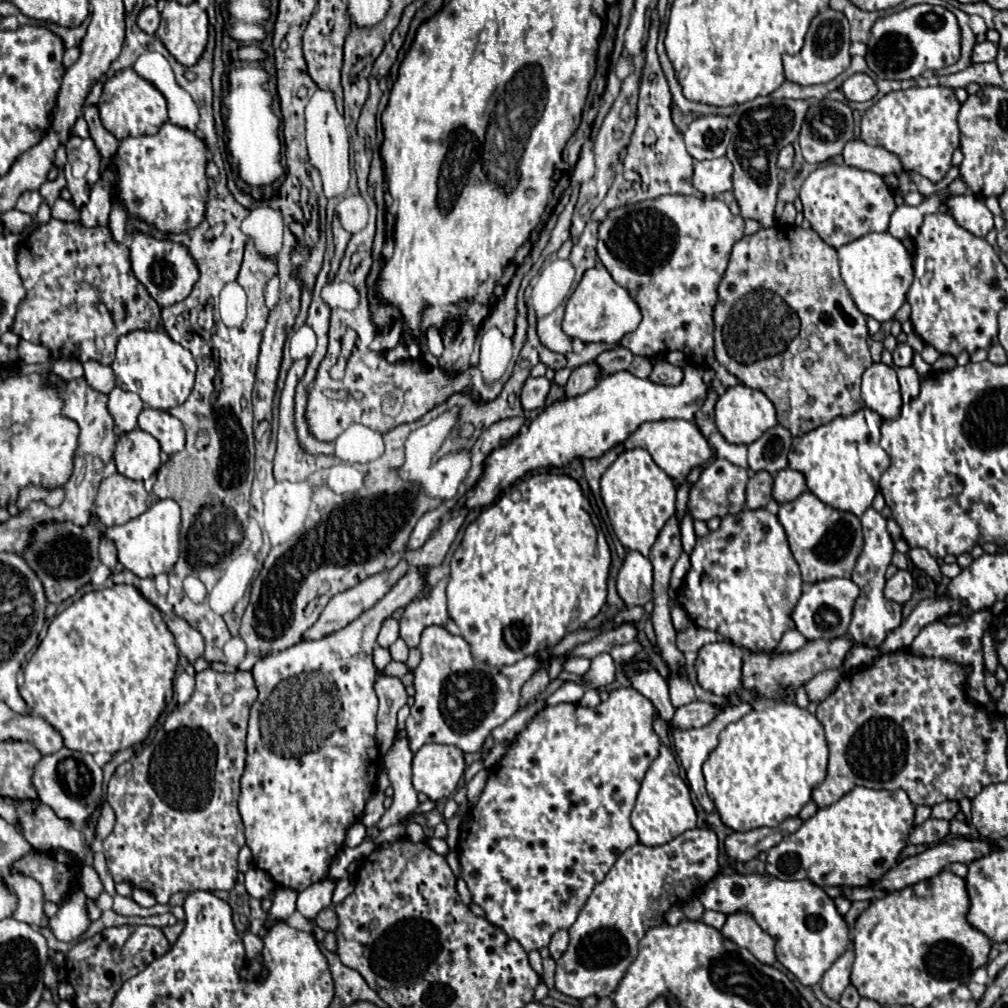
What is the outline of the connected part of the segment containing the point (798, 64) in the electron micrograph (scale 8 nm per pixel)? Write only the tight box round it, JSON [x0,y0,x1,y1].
[784,7,850,85]

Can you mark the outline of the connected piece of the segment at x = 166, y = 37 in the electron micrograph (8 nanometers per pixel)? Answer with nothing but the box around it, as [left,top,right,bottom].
[156,1,208,65]

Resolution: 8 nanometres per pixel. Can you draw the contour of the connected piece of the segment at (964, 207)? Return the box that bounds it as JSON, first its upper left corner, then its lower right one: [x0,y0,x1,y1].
[946,195,994,237]

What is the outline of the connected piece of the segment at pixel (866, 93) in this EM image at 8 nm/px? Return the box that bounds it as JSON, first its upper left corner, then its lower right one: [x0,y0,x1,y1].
[842,73,878,101]

